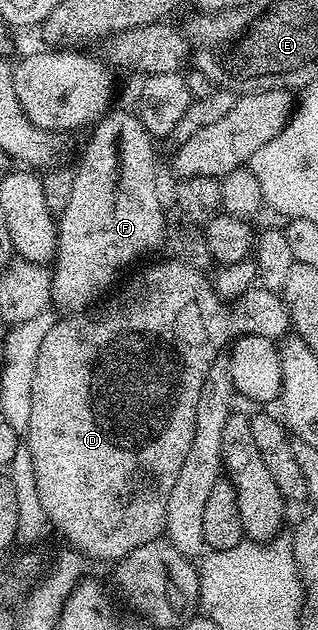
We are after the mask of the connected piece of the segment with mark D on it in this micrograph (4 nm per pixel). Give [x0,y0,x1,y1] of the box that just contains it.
[23,262,290,562]

